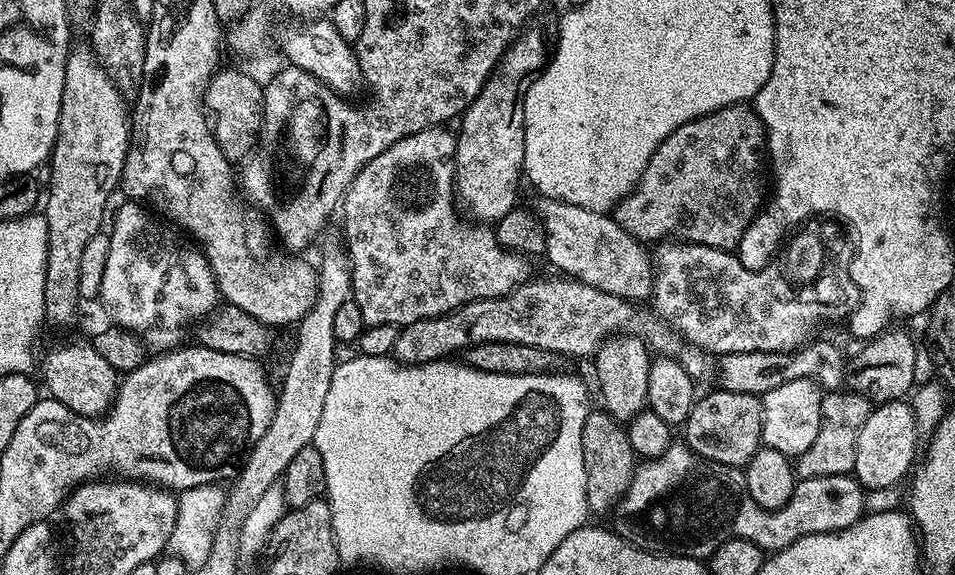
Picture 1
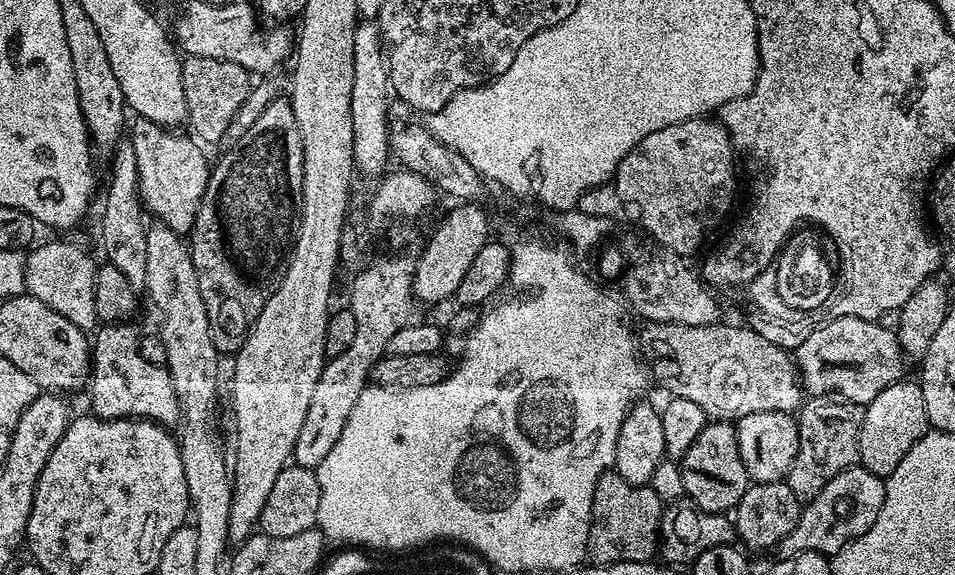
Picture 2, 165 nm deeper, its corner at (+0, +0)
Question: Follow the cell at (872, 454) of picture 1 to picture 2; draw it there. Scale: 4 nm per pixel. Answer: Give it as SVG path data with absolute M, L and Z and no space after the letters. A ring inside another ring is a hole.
M903 378L886 386L863 409L858 438L859 467L881 478L888 477L896 469L898 462L906 458L910 446L921 440L929 428L926 402L922 402L922 390L915 379Z

